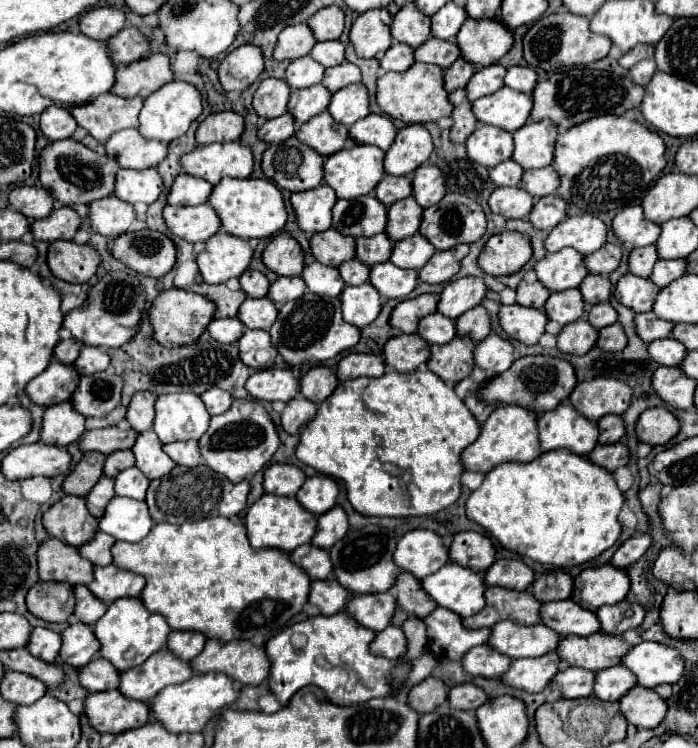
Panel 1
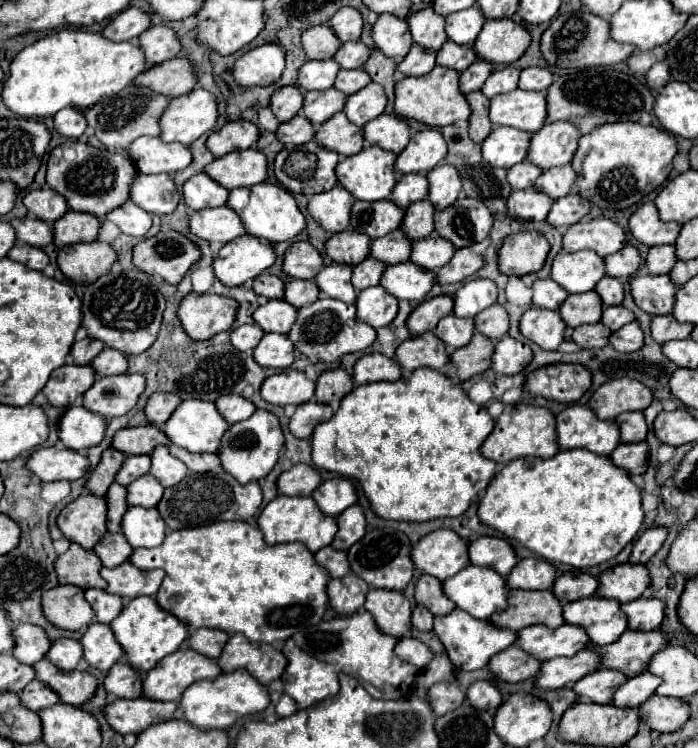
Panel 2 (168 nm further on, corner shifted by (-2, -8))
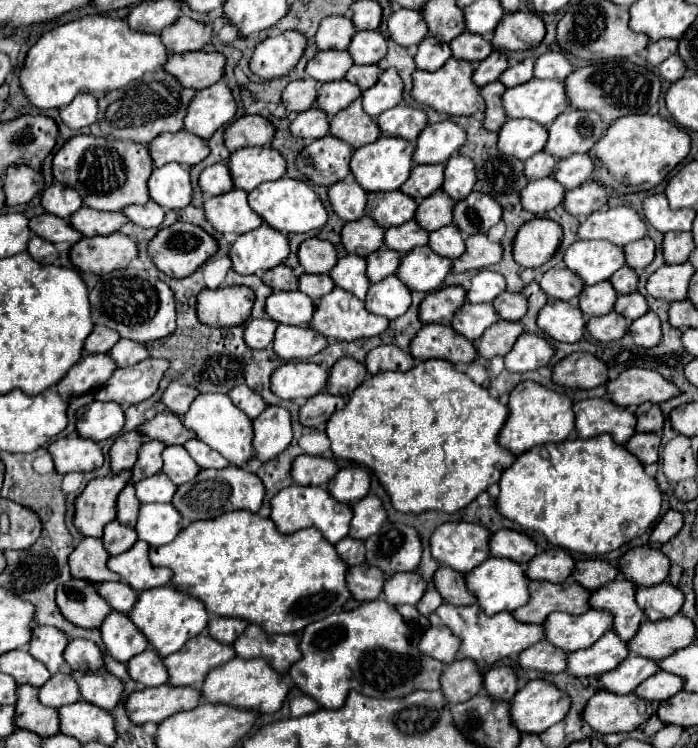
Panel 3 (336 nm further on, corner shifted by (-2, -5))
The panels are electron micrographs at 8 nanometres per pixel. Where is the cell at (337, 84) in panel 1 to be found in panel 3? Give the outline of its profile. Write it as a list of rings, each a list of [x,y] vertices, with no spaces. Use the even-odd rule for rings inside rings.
[[[352,65],[346,73],[346,81],[358,85],[362,91],[378,81],[380,69],[376,65]]]

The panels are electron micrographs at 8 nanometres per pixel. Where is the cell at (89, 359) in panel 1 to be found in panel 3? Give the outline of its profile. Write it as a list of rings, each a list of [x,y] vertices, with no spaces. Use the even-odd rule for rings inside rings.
[[[120,339],[108,353],[116,367],[130,367],[130,365],[136,365],[138,361],[146,359],[148,353],[146,353],[146,345],[140,345],[136,341],[130,341],[130,339]]]

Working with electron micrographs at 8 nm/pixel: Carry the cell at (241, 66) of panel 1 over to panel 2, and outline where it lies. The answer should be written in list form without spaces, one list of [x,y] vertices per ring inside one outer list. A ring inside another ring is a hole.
[[[264,44],[250,52],[246,52],[242,58],[236,60],[234,66],[234,78],[242,86],[270,86],[274,84],[286,66],[286,52],[280,44]]]

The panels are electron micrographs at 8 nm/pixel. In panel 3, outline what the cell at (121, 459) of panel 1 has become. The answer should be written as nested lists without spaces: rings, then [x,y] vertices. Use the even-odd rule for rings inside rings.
[[[144,441],[144,445],[138,451],[138,461],[132,467],[132,477],[130,477],[132,483],[152,477],[162,469],[162,449],[164,449],[164,443],[160,441]]]

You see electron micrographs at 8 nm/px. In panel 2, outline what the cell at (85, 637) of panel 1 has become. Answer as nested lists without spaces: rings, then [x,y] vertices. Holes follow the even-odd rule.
[[[90,622],[80,642],[84,646],[84,660],[104,672],[108,672],[124,656],[124,648],[116,644],[116,638],[112,636],[112,628],[108,624]]]

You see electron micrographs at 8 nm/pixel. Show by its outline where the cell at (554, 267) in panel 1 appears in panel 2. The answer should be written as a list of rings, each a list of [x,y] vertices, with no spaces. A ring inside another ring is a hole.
[[[580,250],[572,254],[558,252],[552,262],[550,278],[562,288],[566,288],[568,294],[576,294],[594,290],[594,286],[602,280],[604,274],[604,258],[592,250]]]

